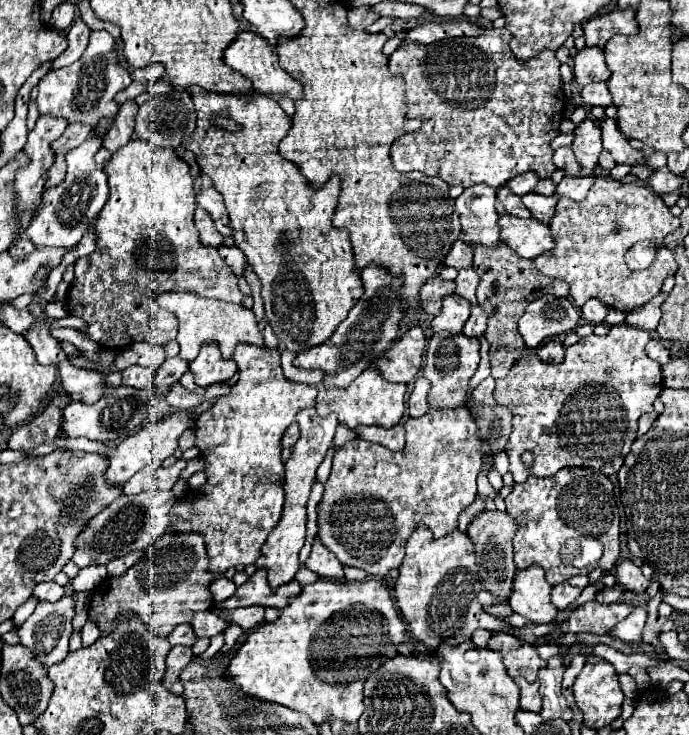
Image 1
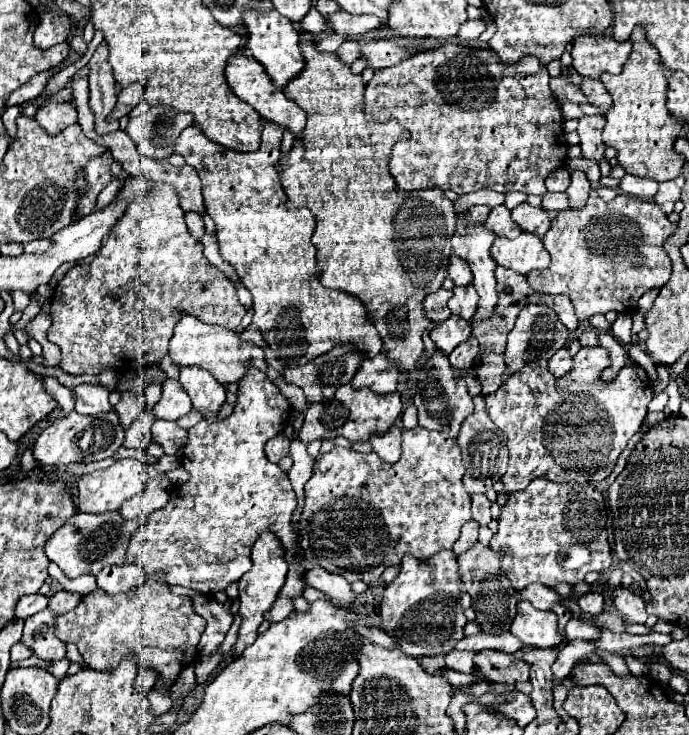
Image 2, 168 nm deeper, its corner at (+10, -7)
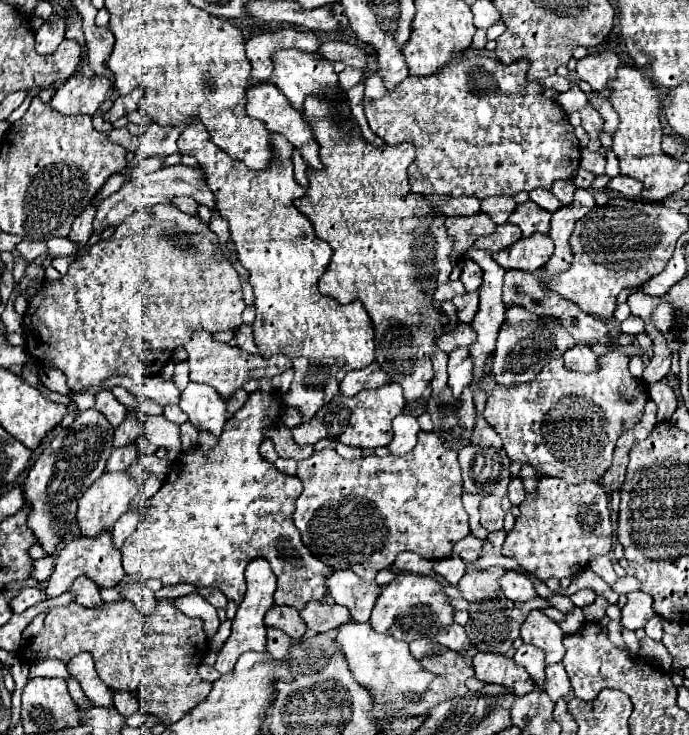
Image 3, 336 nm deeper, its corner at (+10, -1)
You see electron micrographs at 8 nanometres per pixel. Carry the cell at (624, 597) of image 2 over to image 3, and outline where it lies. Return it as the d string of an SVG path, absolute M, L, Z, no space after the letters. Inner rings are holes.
M630 592L628 602L622 608L622 626L628 630L644 628L644 624L654 616L652 598L646 592Z

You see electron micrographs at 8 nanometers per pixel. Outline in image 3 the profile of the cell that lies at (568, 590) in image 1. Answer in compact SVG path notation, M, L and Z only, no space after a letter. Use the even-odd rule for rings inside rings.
M508 570L500 582L506 598L510 600L518 600L518 602L528 602L528 600L534 600L536 598L536 590L534 590L534 582L520 574L520 572L512 572Z

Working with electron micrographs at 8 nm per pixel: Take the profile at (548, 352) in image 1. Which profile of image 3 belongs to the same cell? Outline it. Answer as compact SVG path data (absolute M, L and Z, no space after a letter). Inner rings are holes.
M576 344L568 348L562 356L564 364L568 370L578 370L578 372L592 372L596 370L596 354L582 344Z

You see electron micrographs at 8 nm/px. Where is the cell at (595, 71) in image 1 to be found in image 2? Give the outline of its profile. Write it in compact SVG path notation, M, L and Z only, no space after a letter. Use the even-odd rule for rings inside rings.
M584 78L580 84L580 90L586 94L588 104L596 106L602 114L610 110L610 94L606 92L604 84L600 80L592 80L592 78Z

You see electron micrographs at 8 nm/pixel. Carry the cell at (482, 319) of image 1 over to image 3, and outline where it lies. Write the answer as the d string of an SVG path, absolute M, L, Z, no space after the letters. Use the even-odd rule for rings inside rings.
M456 348L452 350L448 360L448 384L452 388L452 394L458 398L458 394L474 380L474 360L470 356L468 348Z

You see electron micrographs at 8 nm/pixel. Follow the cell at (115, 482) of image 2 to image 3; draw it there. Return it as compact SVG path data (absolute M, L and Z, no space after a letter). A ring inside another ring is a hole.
M120 470L120 472L104 472L86 492L84 496L78 500L78 524L80 524L80 532L84 536L96 536L100 530L104 528L112 528L114 522L128 510L130 502L136 498L140 490L140 484L130 476L128 470Z

